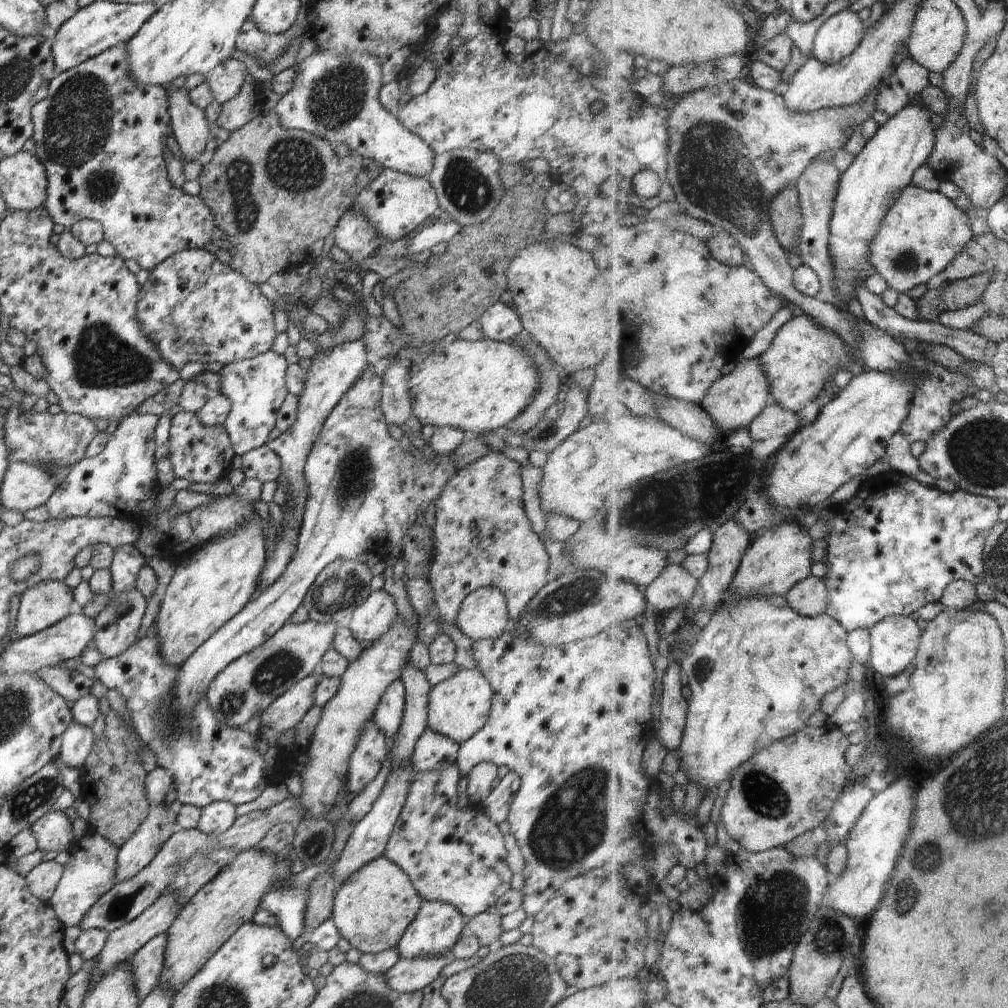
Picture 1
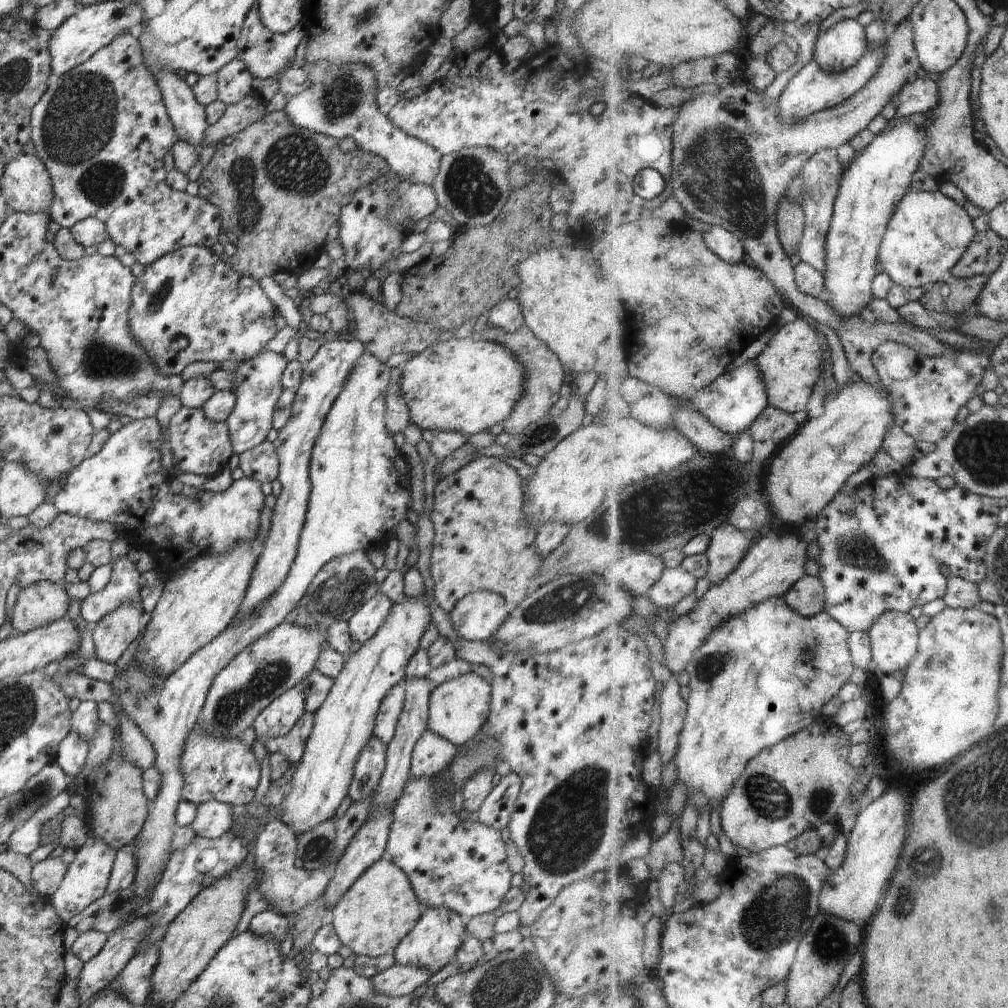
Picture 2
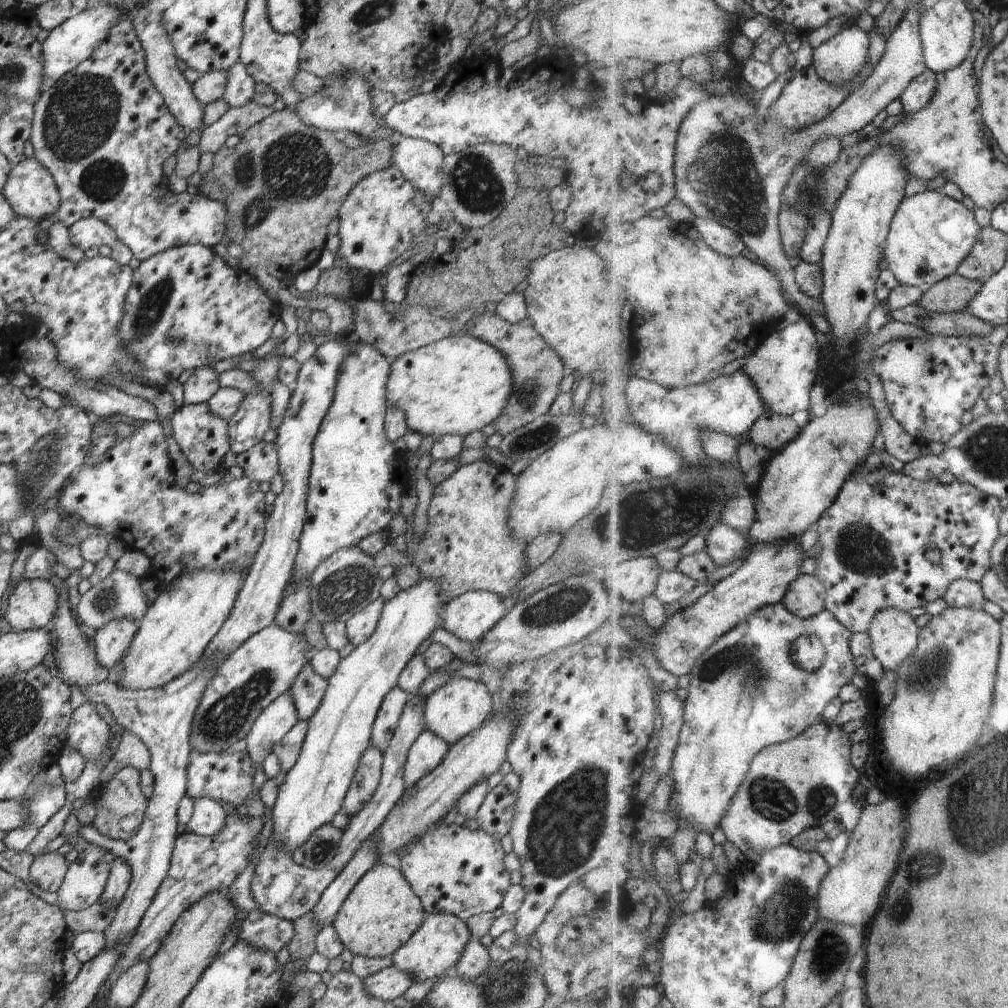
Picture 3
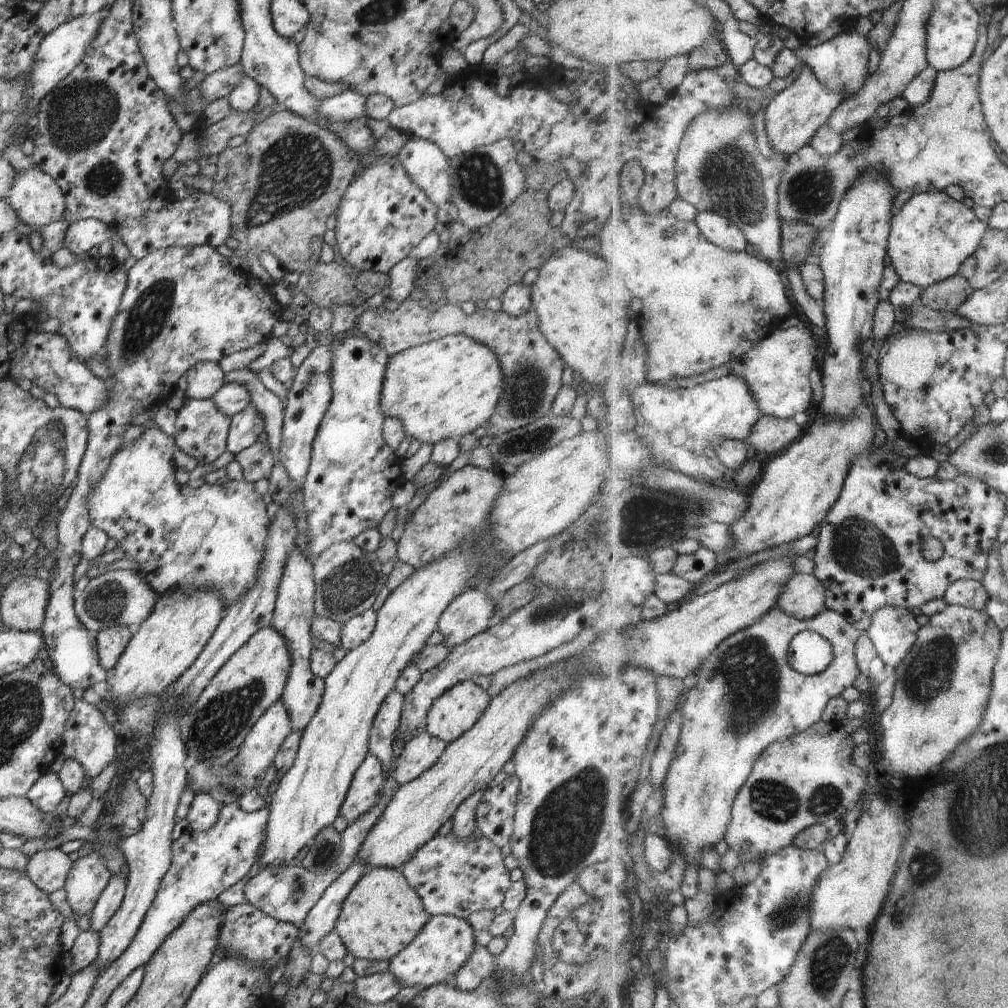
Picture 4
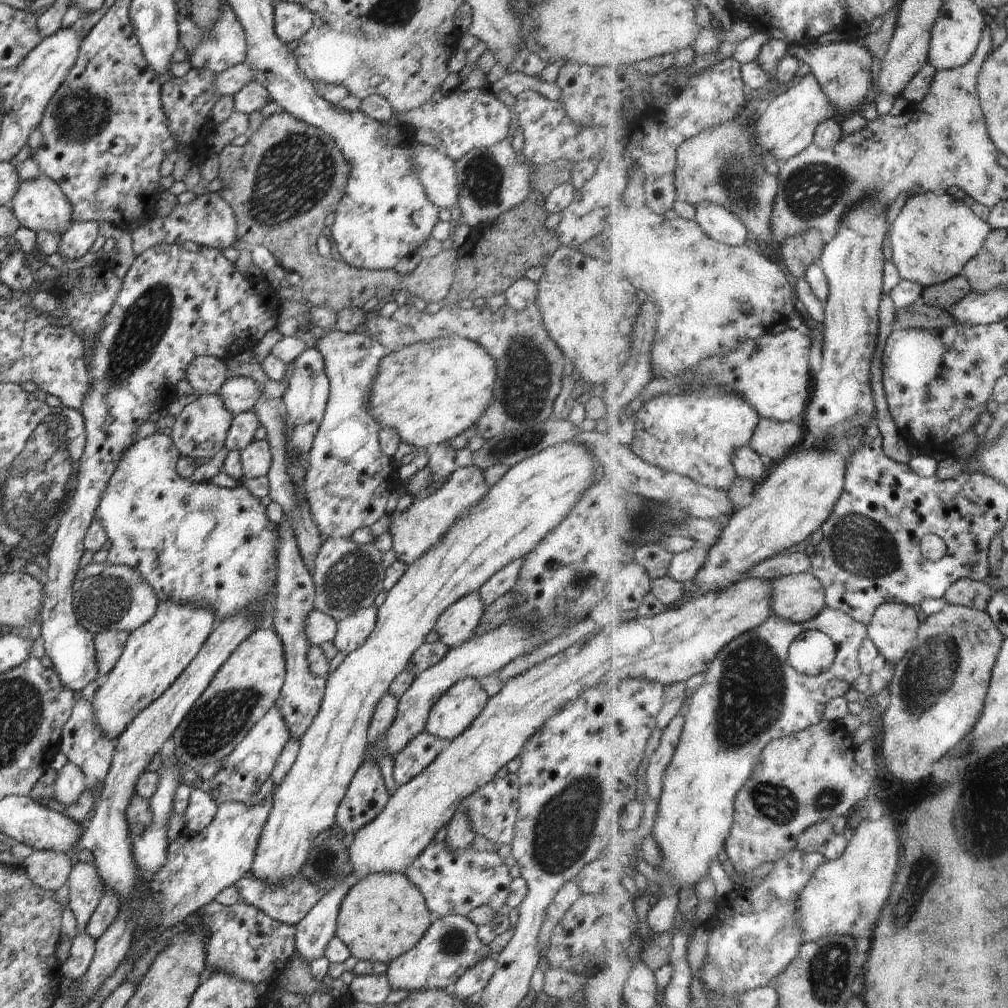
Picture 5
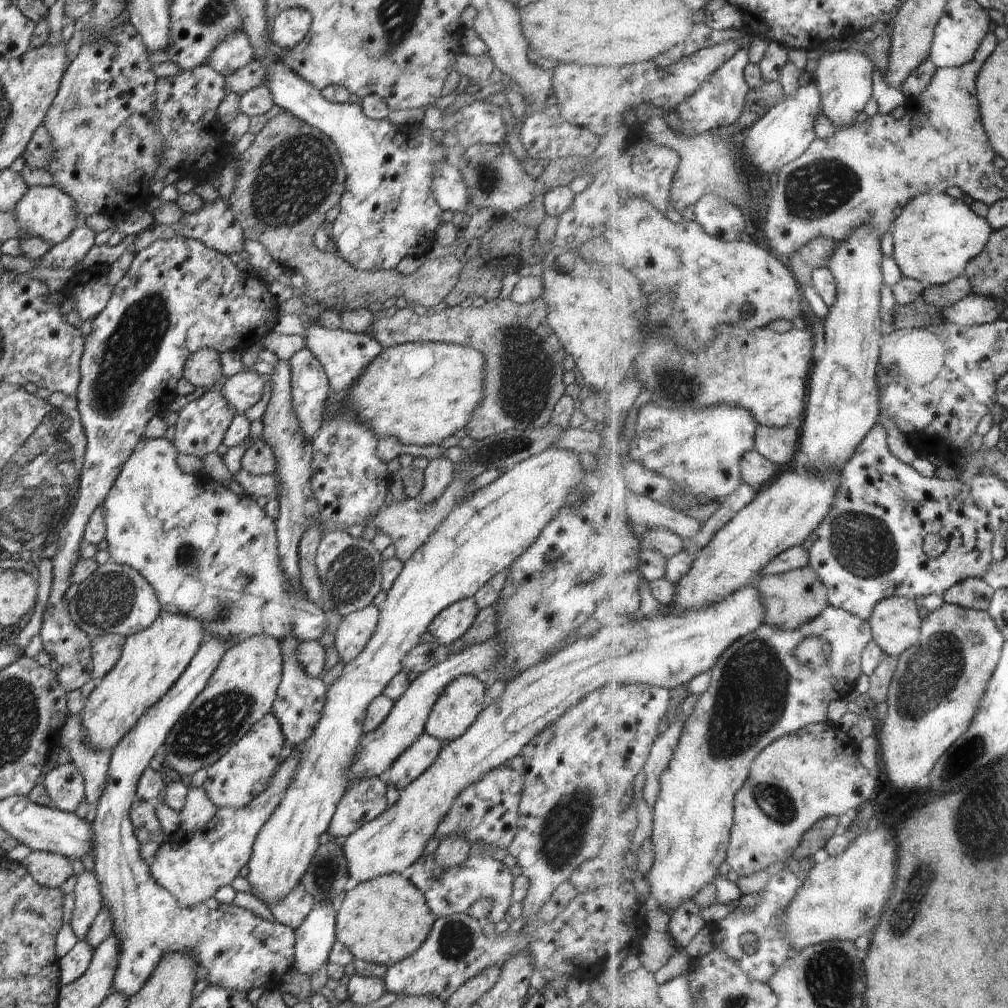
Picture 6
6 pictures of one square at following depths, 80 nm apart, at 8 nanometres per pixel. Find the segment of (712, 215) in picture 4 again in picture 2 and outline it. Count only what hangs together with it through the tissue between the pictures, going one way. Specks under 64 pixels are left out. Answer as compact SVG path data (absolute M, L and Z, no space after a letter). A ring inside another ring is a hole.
M712 225L704 236L709 248L718 258L730 264L744 261L747 251L739 235L722 226Z

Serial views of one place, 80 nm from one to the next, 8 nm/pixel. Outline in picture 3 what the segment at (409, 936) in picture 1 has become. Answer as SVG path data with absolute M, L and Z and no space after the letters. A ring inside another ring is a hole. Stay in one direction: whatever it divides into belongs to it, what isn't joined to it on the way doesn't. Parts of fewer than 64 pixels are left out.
M436 912L426 914L422 925L408 938L408 942L400 946L391 957L393 966L398 970L412 974L416 981L430 978L444 977L445 972L452 970L458 965L459 959L466 944L470 941L470 930L466 928L464 921L459 920L454 914Z

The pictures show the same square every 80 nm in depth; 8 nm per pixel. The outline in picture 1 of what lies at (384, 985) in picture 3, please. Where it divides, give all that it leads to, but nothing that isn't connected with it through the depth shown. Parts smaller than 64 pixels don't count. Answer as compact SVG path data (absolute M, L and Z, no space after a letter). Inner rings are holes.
M430 954L422 958L400 959L386 974L386 984L394 992L422 991L438 978L446 966L447 954Z

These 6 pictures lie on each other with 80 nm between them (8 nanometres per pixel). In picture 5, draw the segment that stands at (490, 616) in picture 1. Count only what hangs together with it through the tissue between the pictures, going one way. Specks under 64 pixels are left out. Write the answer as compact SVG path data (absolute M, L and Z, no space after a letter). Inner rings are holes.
M472 592L444 610L434 626L434 631L438 633L443 644L455 648L475 636L484 612L486 606L479 592Z

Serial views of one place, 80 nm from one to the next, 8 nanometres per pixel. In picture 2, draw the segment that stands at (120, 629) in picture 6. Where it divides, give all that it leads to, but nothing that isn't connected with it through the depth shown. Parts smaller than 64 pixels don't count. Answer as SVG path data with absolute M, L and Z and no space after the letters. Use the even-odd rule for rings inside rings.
M125 555L112 560L111 565L111 578L106 587L100 592L92 592L82 602L80 614L90 626L126 600L141 602L138 584L141 574L135 563Z

